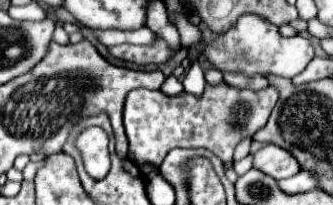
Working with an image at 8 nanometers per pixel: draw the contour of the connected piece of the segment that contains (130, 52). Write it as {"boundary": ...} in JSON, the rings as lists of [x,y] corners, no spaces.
{"boundary":[[[159,35],[155,39],[155,43],[151,45],[131,45],[131,43],[123,43],[123,45],[113,45],[113,47],[107,47],[109,53],[115,57],[115,59],[121,59],[121,61],[129,61],[129,63],[135,63],[139,67],[147,67],[147,65],[163,65],[167,63],[173,55],[175,55],[175,49],[171,49],[167,45],[167,41],[163,41]]]}

